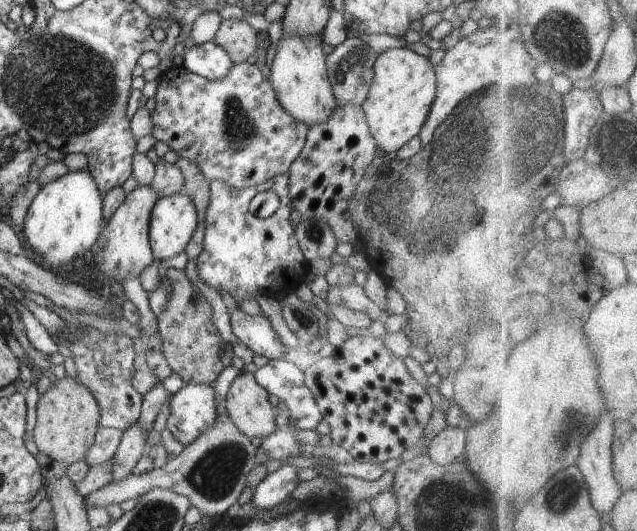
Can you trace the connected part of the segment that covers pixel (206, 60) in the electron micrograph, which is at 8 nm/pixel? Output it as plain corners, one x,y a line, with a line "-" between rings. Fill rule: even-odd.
213,40
186,49
182,62
191,73
213,81
226,76
234,66
228,53

